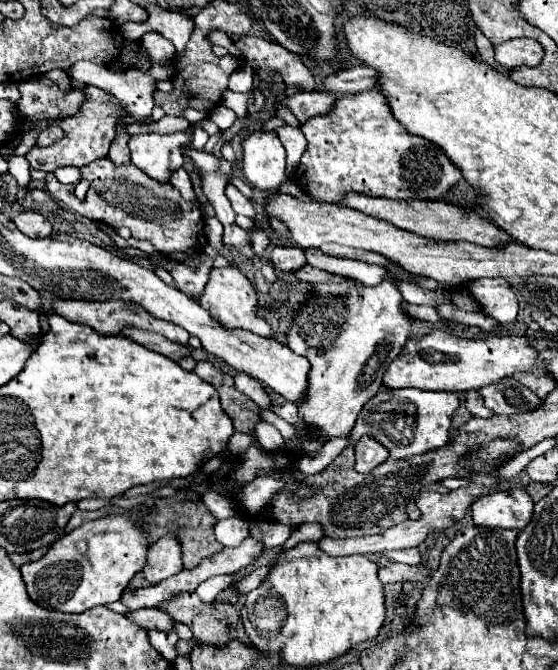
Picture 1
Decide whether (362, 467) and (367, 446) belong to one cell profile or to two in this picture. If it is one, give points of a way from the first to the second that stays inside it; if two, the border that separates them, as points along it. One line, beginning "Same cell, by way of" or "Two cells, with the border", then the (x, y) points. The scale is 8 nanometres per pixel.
Same cell, by way of (361, 464)

